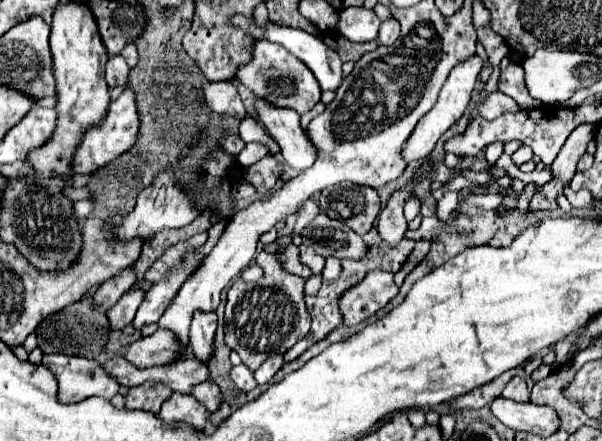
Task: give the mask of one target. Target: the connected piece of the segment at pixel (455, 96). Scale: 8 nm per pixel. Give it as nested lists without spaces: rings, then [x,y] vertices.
[[[472,55],[472,57],[464,59],[464,63],[460,63],[460,65],[456,65],[456,67],[452,69],[452,73],[448,75],[444,87],[440,89],[440,95],[438,95],[436,105],[418,121],[414,133],[410,135],[410,139],[408,139],[406,145],[404,145],[402,157],[404,157],[408,163],[418,161],[418,159],[424,159],[424,157],[434,149],[434,145],[436,145],[436,141],[442,137],[442,133],[462,117],[462,113],[464,113],[464,109],[466,109],[466,105],[468,105],[468,101],[470,101],[470,93],[472,93],[472,89],[474,89],[474,83],[476,83],[476,77],[478,77],[482,65],[484,65],[482,59],[480,59],[478,55]]]

